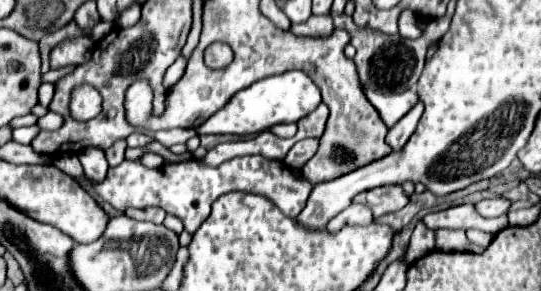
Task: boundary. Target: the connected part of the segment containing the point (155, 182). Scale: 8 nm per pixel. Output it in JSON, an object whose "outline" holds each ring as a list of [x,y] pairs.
{"outline":[[[237,156],[219,166],[209,166],[203,160],[189,158],[177,164],[165,164],[163,168],[145,168],[139,162],[125,160],[117,168],[109,168],[103,182],[91,182],[91,186],[119,212],[125,212],[127,208],[161,206],[167,214],[177,216],[189,234],[193,234],[209,218],[211,204],[225,192],[241,190],[263,194],[273,200],[285,216],[297,218],[305,208],[309,192],[313,190],[313,184],[307,178],[297,176],[281,160],[271,160],[265,156]]]}

